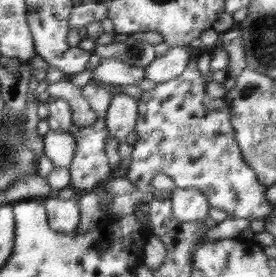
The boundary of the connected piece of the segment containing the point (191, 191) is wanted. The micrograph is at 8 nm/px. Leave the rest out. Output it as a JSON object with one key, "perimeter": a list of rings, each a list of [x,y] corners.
{"perimeter":[[[198,187],[174,189],[169,200],[175,219],[187,223],[198,223],[209,216],[209,201]]]}

